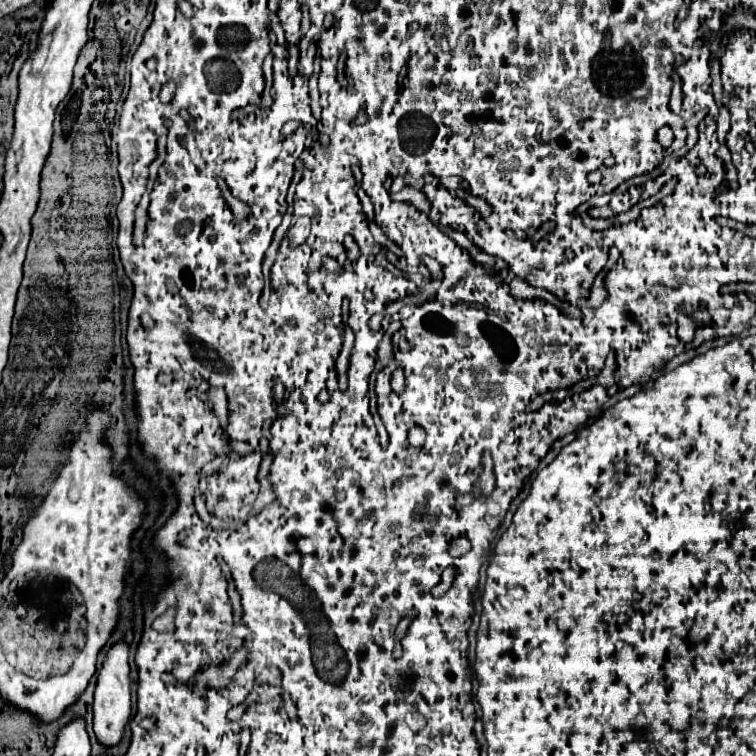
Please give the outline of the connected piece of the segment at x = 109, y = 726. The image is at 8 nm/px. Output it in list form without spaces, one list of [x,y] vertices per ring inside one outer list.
[[[124,642],[116,644],[110,648],[110,652],[106,654],[106,660],[102,664],[102,670],[98,674],[98,684],[94,690],[94,732],[96,732],[96,740],[98,744],[102,744],[104,748],[112,748],[122,740],[124,734],[124,726],[128,724],[130,718],[130,664],[128,664],[128,646]]]

